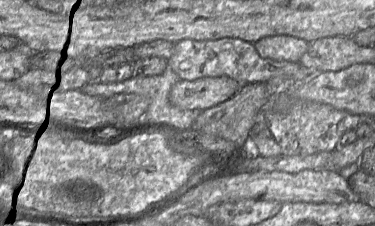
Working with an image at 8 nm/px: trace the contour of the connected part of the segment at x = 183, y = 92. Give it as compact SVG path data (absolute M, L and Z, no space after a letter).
M226 76L179 80L169 92L169 101L185 110L207 110L233 97L241 84Z

